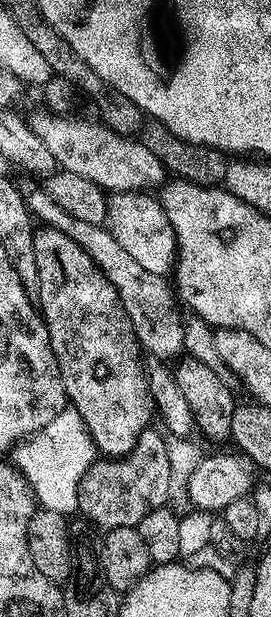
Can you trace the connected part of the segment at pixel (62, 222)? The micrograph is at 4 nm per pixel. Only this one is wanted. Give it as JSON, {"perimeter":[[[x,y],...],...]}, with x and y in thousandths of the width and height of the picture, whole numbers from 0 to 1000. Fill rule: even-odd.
{"perimeter":[[[159,305],[111,311],[103,308],[92,323],[103,342],[137,361],[196,373],[225,373],[258,389],[273,389],[273,395],[303,400],[317,415],[332,415],[332,421],[354,429],[354,436],[369,438],[391,447],[391,454],[421,464],[450,486],[458,502],[472,507],[472,517],[487,522],[502,549],[517,553],[520,562],[576,580],[661,582],[686,567],[686,528],[679,522],[664,524],[664,509],[646,502],[649,496],[657,498],[657,483],[638,475],[624,452],[568,441],[539,441],[539,434],[524,434],[524,428],[509,428],[509,421],[494,421],[480,408],[450,404],[450,395],[435,395],[410,371],[317,363],[317,357],[288,357],[258,350],[258,344],[214,337],[214,331],[199,331],[173,308]]]}

